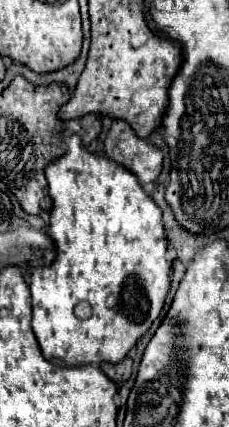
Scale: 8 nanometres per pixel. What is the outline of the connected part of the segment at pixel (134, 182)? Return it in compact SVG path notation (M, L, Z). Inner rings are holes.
M71 134L67 138L67 150L63 156L59 156L57 160L53 160L47 168L45 168L45 176L47 176L47 182L49 182L49 196L53 200L53 208L51 208L51 218L49 218L49 228L47 228L47 234L49 238L53 240L53 246L55 246L55 260L49 264L49 266L37 266L33 268L31 272L31 283L29 286L31 300L33 300L33 332L37 336L37 342L41 346L41 352L45 356L45 360L57 364L57 366L79 366L79 364L99 364L103 360L107 362L121 362L129 348L135 346L135 342L149 330L149 326L153 324L153 320L159 316L163 304L165 304L165 296L169 292L169 284L171 284L171 264L169 260L165 258L165 252L167 252L167 238L165 238L165 228L163 228L163 218L161 218L161 208L153 202L153 198L143 190L141 182L135 178L133 172L129 172L125 166L113 162L111 158L107 156L97 156L93 152L89 152L83 142L81 142L81 136L79 134ZM113 294L115 296L115 306L107 306L107 296ZM81 300L87 300L93 308L93 314L91 318L87 320L79 320L75 314L73 314L73 308L77 302Z

